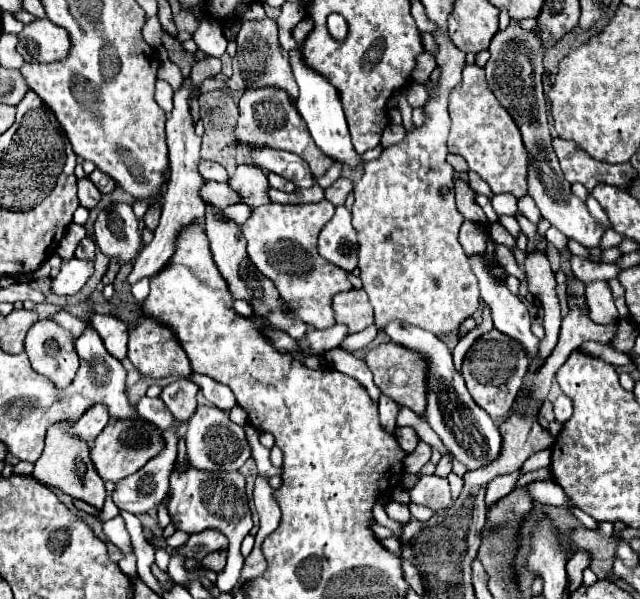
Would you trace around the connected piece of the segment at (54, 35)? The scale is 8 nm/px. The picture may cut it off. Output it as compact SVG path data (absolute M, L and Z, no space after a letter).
M38 18L18 34L16 50L26 62L54 62L66 58L70 38L64 28L52 24L48 18Z

